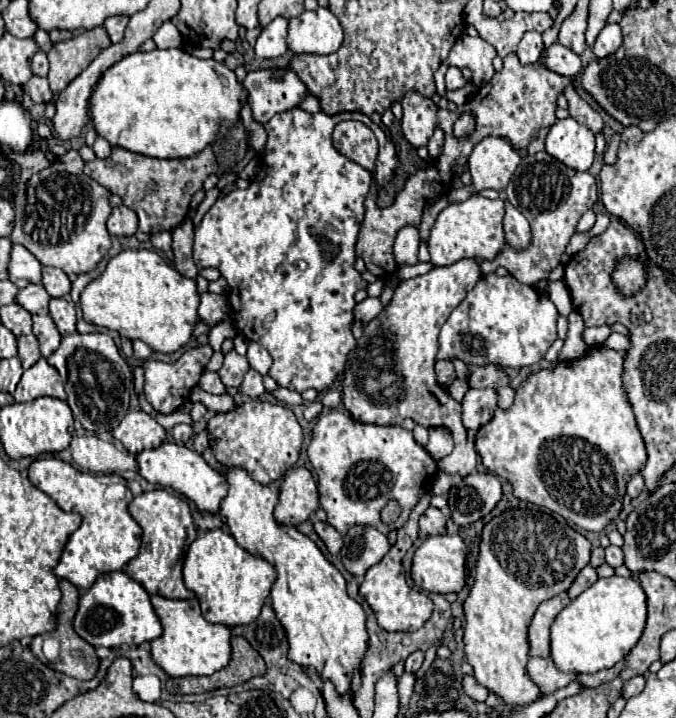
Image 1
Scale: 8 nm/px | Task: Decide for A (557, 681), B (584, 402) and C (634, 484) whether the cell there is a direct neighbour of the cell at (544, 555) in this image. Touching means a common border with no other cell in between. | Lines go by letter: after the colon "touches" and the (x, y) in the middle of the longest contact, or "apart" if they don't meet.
A: touches (531, 679)
B: touches (543, 509)
C: apart

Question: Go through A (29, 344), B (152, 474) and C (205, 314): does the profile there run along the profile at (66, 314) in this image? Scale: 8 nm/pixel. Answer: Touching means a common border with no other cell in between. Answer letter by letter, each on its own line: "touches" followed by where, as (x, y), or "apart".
A: apart
B: apart
C: apart

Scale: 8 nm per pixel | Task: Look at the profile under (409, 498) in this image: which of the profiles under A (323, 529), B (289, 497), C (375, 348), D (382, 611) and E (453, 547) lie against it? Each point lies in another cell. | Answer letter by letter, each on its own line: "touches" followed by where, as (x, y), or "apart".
A: touches (335, 528)
B: touches (318, 491)
C: touches (373, 423)
D: touches (411, 509)
E: apart

